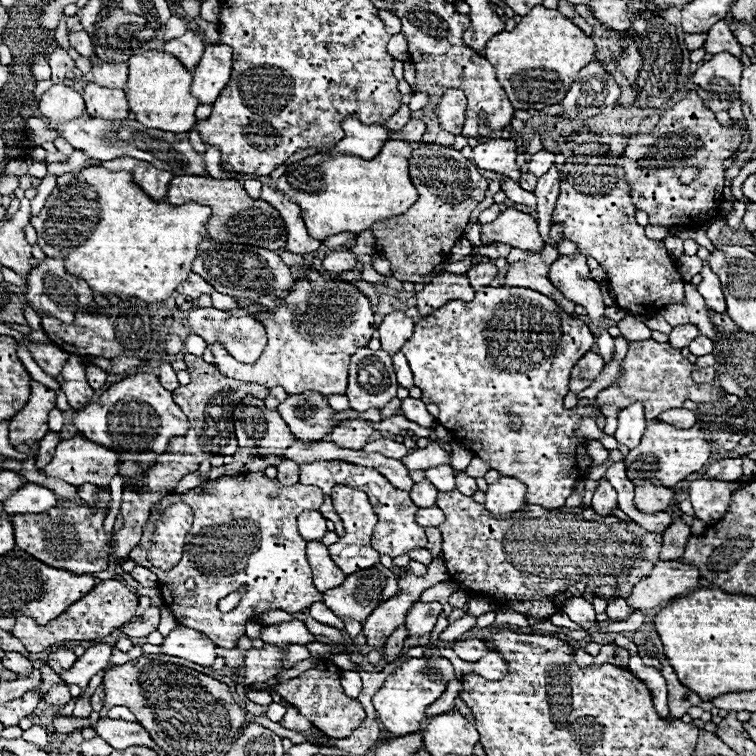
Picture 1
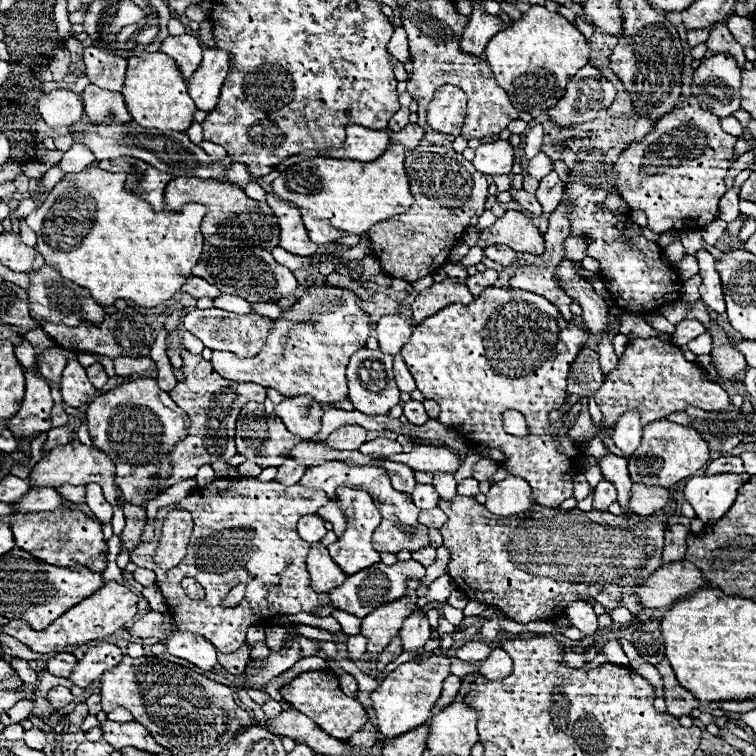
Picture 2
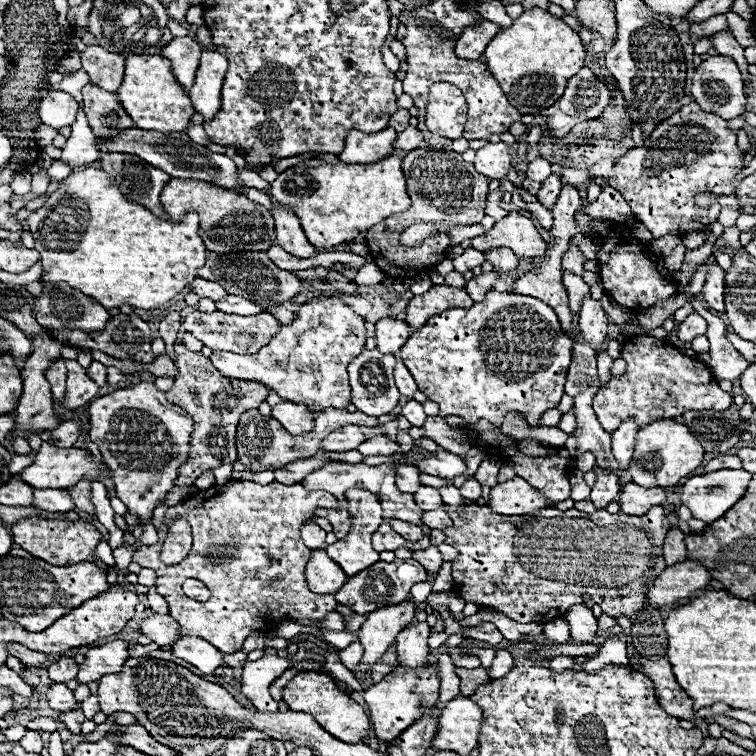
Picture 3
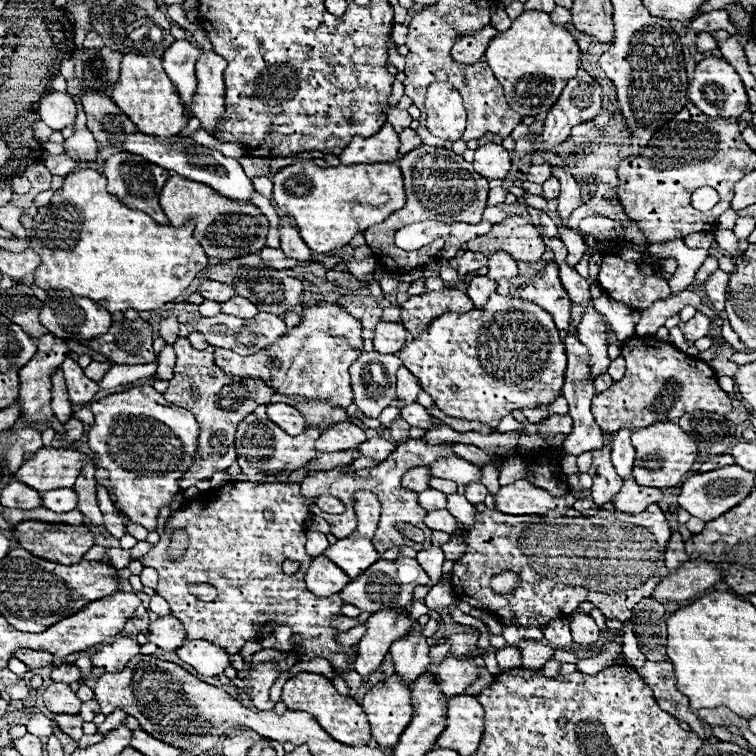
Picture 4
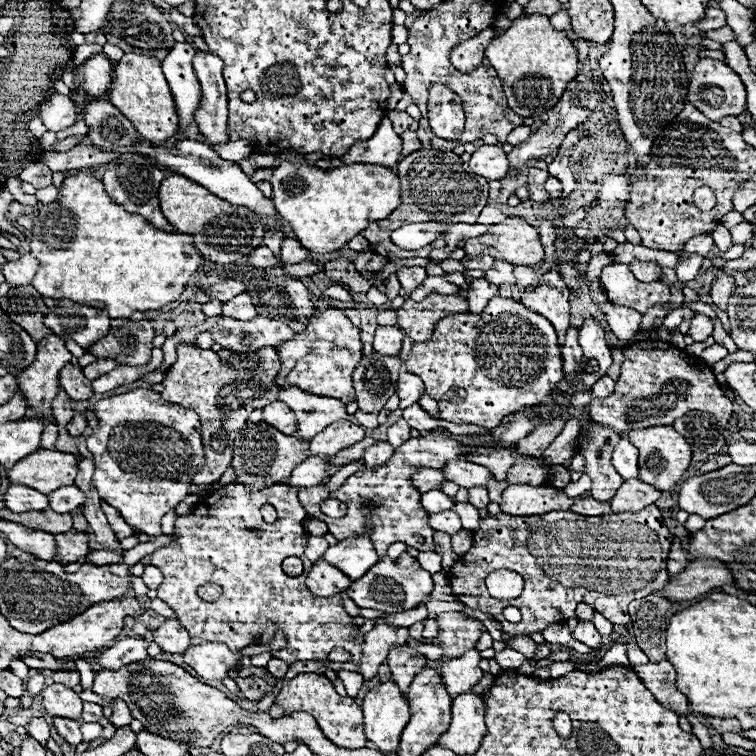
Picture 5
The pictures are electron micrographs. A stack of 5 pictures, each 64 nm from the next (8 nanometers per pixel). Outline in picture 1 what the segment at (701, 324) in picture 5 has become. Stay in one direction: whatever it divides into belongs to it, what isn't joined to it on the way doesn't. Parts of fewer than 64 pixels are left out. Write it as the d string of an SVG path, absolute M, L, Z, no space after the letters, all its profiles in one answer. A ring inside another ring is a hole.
M680 324L670 332L670 344L674 348L688 346L696 336L700 336L700 330L694 324Z

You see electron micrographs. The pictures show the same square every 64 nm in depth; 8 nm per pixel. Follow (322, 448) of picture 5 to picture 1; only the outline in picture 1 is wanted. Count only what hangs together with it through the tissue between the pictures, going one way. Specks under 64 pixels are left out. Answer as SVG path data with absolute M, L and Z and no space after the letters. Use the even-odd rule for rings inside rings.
M348 420L348 422L342 422L340 426L334 426L328 438L340 448L360 450L368 442L372 432L374 428L370 426L368 420Z

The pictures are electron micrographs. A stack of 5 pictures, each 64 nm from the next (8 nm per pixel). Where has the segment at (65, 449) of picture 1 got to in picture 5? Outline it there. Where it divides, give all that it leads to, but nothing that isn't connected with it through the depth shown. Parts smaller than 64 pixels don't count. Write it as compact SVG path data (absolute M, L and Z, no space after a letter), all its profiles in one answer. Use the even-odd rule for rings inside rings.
M40 448L40 452L26 456L20 464L10 468L8 480L10 484L25 485L49 494L61 486L73 485L76 468L78 460L74 454Z

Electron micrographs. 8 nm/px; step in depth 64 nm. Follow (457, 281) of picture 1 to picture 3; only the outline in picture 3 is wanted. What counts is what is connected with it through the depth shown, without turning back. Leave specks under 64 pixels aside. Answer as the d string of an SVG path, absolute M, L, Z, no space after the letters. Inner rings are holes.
M432 286L422 296L414 296L406 306L406 324L412 332L420 330L428 318L444 312L446 308L470 308L474 300L462 288L452 286Z

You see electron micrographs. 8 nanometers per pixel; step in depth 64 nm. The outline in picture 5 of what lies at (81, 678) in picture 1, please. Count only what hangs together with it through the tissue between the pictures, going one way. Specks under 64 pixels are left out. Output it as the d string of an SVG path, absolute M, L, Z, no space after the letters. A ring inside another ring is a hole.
M122 638L112 648L106 648L98 656L98 666L108 668L108 670L116 670L116 668L122 668L132 662L148 660L150 656L148 656L146 648L148 648L148 642L142 638Z

